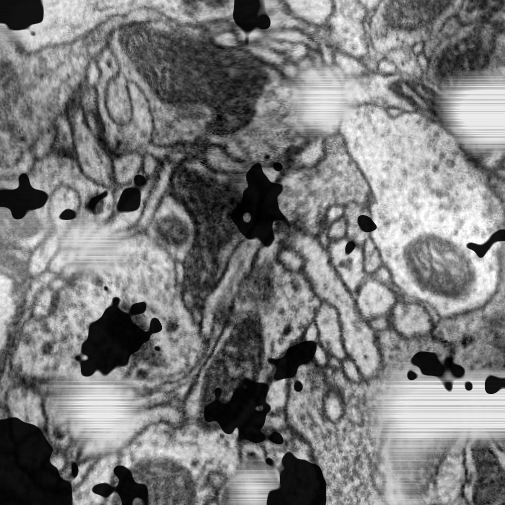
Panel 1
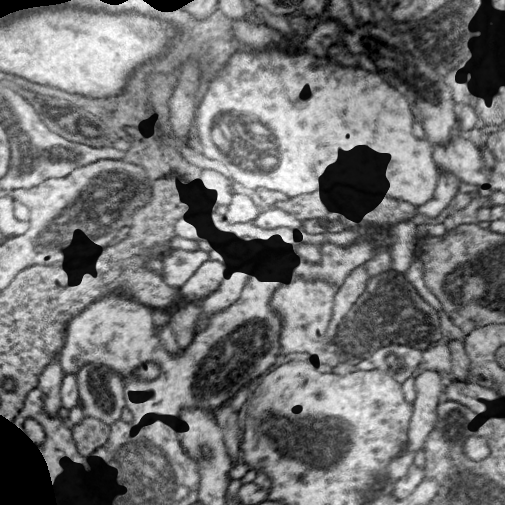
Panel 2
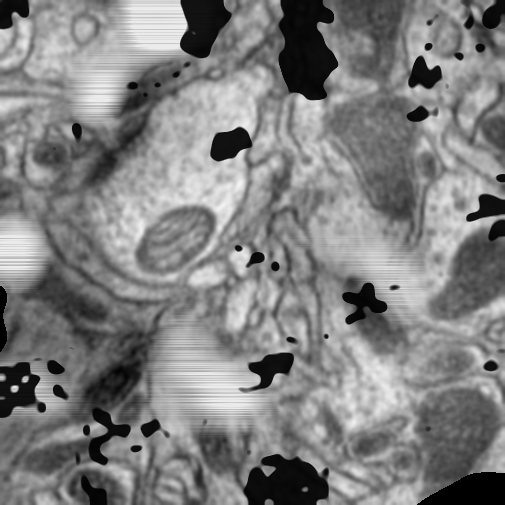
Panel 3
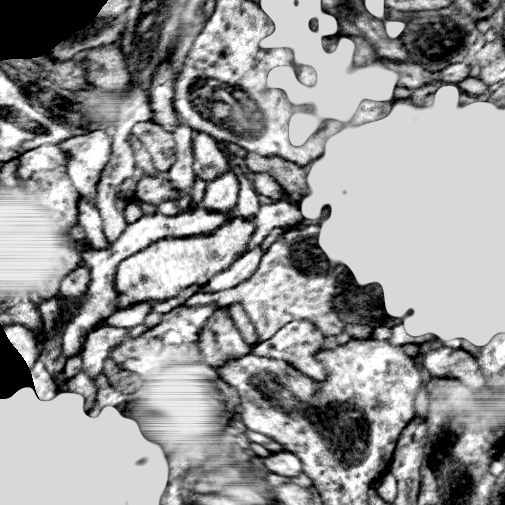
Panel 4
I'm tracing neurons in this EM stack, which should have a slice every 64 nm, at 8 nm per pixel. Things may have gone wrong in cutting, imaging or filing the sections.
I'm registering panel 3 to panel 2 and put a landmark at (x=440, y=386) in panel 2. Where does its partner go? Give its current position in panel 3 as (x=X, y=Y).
(x=456, y=130)

